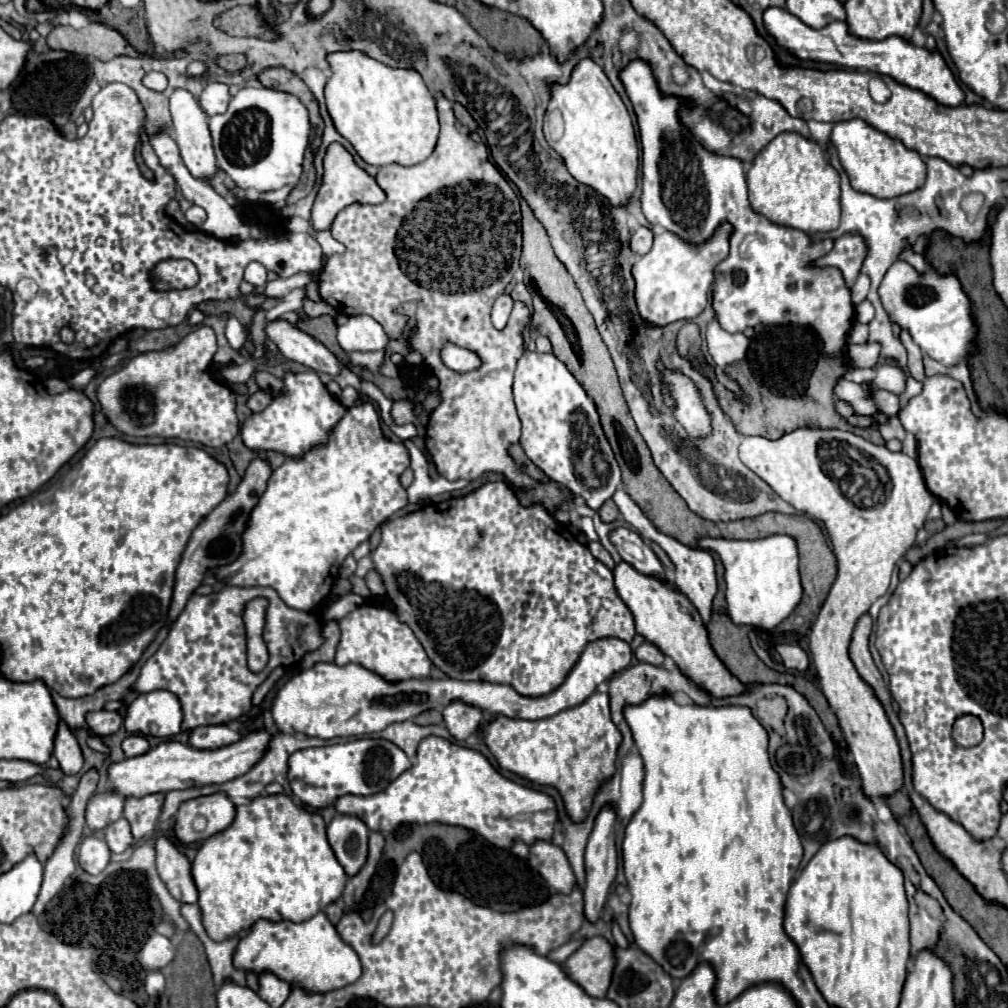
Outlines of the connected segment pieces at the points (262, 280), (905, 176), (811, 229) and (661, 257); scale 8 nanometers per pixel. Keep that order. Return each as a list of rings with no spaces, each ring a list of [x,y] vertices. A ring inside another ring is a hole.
[[[250,263],[248,267],[246,267],[246,271],[244,271],[244,279],[252,285],[252,287],[264,287],[266,285],[266,275],[268,275],[268,271],[266,271],[266,267],[264,265],[260,265],[260,263]]]
[[[862,119],[836,123],[830,141],[838,149],[840,163],[844,165],[852,187],[862,193],[874,193],[874,197],[900,197],[902,193],[920,189],[922,181],[926,181],[926,163],[920,153],[904,147],[902,141],[888,137]]]
[[[780,133],[752,161],[746,173],[750,203],[776,225],[802,229],[810,235],[832,231],[840,223],[840,175],[824,157],[818,141],[800,133]]]
[[[724,223],[714,233],[714,237],[700,247],[682,241],[670,231],[664,231],[662,235],[654,237],[654,247],[646,255],[642,255],[632,267],[632,277],[636,281],[634,299],[642,325],[664,327],[674,321],[692,321],[702,313],[708,303],[710,285],[714,281],[712,269],[728,255],[730,235],[732,227]]]

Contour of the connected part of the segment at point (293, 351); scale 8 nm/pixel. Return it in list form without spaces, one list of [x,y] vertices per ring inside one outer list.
[[[286,319],[268,321],[264,333],[286,359],[298,361],[314,371],[338,375],[340,361],[320,341],[316,341],[296,325],[288,323]]]

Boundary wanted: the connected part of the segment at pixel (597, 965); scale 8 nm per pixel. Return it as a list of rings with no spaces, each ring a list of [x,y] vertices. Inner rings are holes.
[[[604,937],[586,939],[562,963],[562,967],[566,975],[574,983],[578,983],[590,997],[606,997],[614,969],[612,945]]]

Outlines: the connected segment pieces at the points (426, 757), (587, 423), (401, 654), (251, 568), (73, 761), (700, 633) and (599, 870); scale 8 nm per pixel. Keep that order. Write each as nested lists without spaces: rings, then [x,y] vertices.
[[[442,737],[420,741],[414,765],[384,791],[370,797],[344,795],[334,807],[342,815],[362,819],[370,831],[382,835],[392,833],[402,823],[444,823],[476,831],[492,845],[504,849],[510,849],[516,839],[522,839],[526,845],[536,839],[552,841],[558,819],[556,805],[546,793],[502,777],[482,753],[454,745]]]
[[[526,351],[514,373],[514,403],[522,421],[520,445],[524,453],[556,483],[586,499],[592,509],[614,495],[620,467],[602,433],[594,401],[554,353]]]
[[[360,605],[352,613],[348,613],[340,621],[340,643],[336,649],[336,663],[348,665],[358,663],[378,675],[382,675],[388,681],[402,681],[412,677],[428,677],[430,673],[430,659],[424,653],[424,647],[414,637],[412,629],[398,621],[396,613],[386,607],[374,607],[374,605]]]
[[[372,403],[350,407],[342,421],[330,431],[326,445],[318,445],[302,457],[288,457],[274,469],[268,489],[260,497],[250,525],[242,533],[242,557],[234,565],[214,569],[214,577],[236,587],[274,587],[288,607],[312,611],[330,595],[342,561],[392,513],[408,505],[406,491],[400,485],[400,473],[410,465],[408,451],[400,443],[392,443],[380,429],[380,417]]]
[[[60,731],[54,743],[54,757],[60,763],[60,769],[66,775],[76,775],[82,765],[84,765],[84,757],[80,751],[80,745],[76,741],[76,737],[68,731]]]
[[[628,563],[616,565],[614,583],[616,583],[618,595],[622,597],[622,601],[628,605],[628,609],[634,615],[636,631],[646,641],[656,645],[664,655],[668,655],[678,665],[678,669],[686,677],[690,677],[690,681],[698,681],[698,685],[702,685],[702,689],[706,689],[716,699],[742,695],[748,691],[748,687],[744,683],[740,683],[722,665],[722,661],[718,659],[718,655],[714,653],[714,649],[708,641],[706,627],[704,627],[696,607],[674,585],[662,583],[648,575],[642,575]]]
[[[604,807],[600,815],[596,817],[594,831],[590,835],[588,847],[586,847],[586,885],[584,885],[584,917],[590,923],[596,923],[602,915],[602,909],[608,901],[610,887],[616,877],[616,845],[614,845],[614,825],[616,825],[616,813],[612,807]]]

